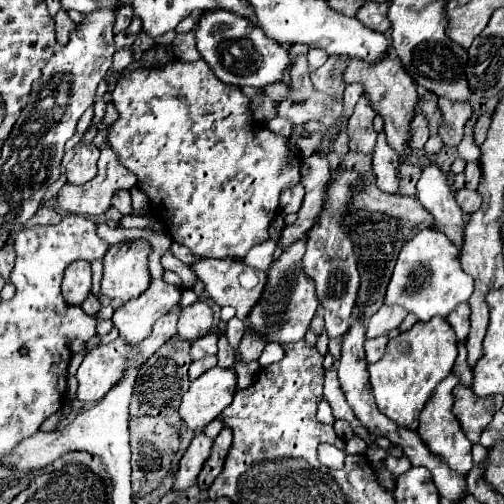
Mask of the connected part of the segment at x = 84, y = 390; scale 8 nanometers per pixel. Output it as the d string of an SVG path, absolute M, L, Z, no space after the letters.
M116 338L106 346L94 346L80 364L76 372L80 402L100 402L106 396L106 390L122 378L122 366L126 366L126 346Z

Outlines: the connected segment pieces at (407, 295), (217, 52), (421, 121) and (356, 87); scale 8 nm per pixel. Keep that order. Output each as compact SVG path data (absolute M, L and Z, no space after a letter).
M420 230L410 242L400 250L392 280L386 292L386 304L404 306L408 312L416 314L422 322L432 316L446 318L454 306L466 302L474 290L474 280L460 268L460 250L438 230Z
M212 8L202 12L194 30L194 38L200 56L208 62L214 74L222 82L232 86L264 88L268 84L282 82L284 72L290 66L290 56L284 46L268 38L256 22L224 8Z
M418 112L412 120L412 148L414 150L422 150L426 140L430 138L430 130L428 130L428 120L422 112Z
M348 84L344 90L344 106L346 106L346 114L352 114L354 104L358 102L358 98L362 96L362 84Z

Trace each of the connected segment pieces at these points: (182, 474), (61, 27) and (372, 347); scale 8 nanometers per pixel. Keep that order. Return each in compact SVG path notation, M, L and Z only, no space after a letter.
M204 430L196 432L192 444L188 446L186 454L180 460L180 468L178 468L178 474L176 474L176 480L174 480L176 490L186 490L196 482L204 462L210 458L212 444L214 444L214 440L208 438L204 434Z
M60 10L60 12L54 16L54 22L56 22L56 42L58 42L60 46L64 46L68 34L74 32L74 26L76 26L76 24L68 18L68 14L66 14L64 10Z
M386 334L378 336L374 340L366 340L364 346L366 346L366 360L368 360L368 364L378 362L378 358L382 358L382 354L386 350L386 344L388 344L388 336Z

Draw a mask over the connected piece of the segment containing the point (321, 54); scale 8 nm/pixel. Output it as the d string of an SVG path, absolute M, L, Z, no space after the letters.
M312 48L312 50L308 52L308 66L310 66L310 70L312 70L312 72L314 72L316 68L320 68L326 60L328 60L328 54L326 54L324 50Z

